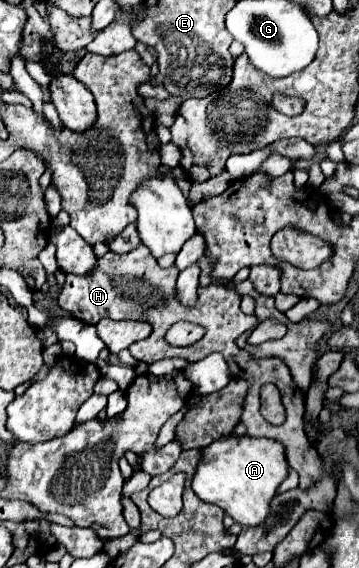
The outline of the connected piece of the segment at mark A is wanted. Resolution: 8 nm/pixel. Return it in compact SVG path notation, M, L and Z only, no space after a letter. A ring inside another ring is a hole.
M229 434L203 450L191 488L207 504L225 510L241 526L259 526L269 516L269 502L287 476L283 446L271 438Z

